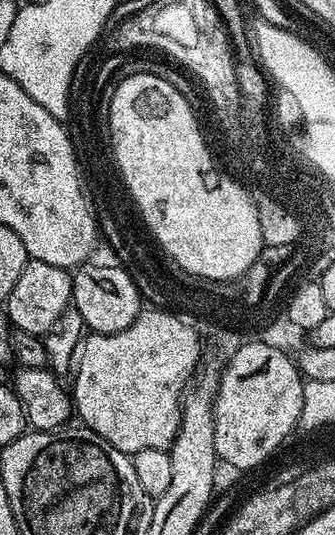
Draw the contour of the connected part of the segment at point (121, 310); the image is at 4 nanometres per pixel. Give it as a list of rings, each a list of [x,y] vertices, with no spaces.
[[[87,263],[73,270],[70,283],[72,307],[80,311],[90,333],[116,333],[124,331],[138,318],[144,308],[142,294],[131,277],[129,268],[121,269],[118,265],[94,265]]]

